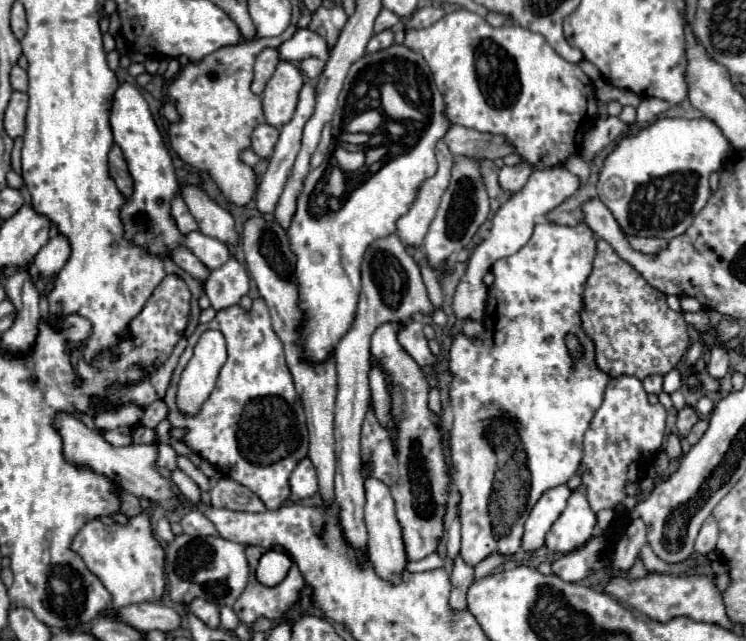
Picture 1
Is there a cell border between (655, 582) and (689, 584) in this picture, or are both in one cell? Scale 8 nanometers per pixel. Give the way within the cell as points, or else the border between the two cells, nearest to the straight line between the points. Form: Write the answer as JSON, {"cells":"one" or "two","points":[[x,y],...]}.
{"cells":"one","points":[[672,587]]}

